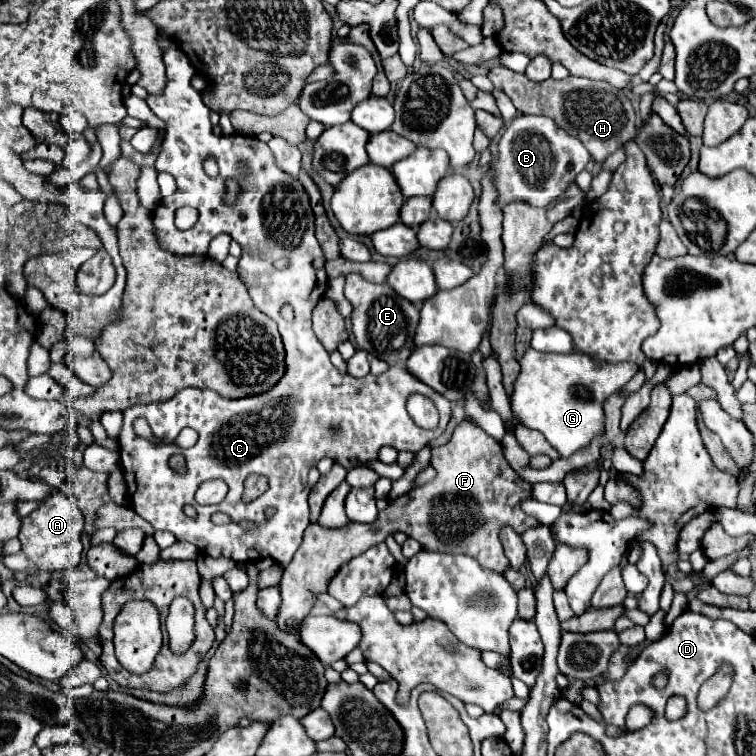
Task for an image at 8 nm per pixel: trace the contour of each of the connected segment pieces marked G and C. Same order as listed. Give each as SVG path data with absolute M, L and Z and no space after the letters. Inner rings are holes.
M529 349L521 359L521 373L515 381L515 391L511 397L513 419L517 425L523 423L541 431L545 439L561 453L561 457L569 457L587 447L593 437L605 431L605 399L627 385L637 369L639 367L629 361L597 363L585 353L557 355Z
M173 45L169 51L163 53L163 63L167 67L165 93L163 95L149 95L147 105L157 117L161 117L167 123L165 139L163 139L161 153L157 157L155 167L157 167L157 171L167 171L175 177L177 191L175 191L175 195L161 199L159 205L155 207L157 239L171 253L189 253L189 255L205 255L209 241L219 233L231 235L241 245L241 257L238 262L237 273L249 289L249 295L251 295L255 307L261 309L263 313L267 313L279 325L279 333L281 333L283 347L285 347L285 375L269 391L265 391L261 395L243 397L243 399L225 399L219 393L205 391L205 389L181 389L175 397L171 397L167 401L129 407L127 411L123 411L125 419L123 419L123 429L119 433L123 475L125 475L125 483L127 483L127 491L129 491L129 499L131 499L133 509L145 521L149 521L153 525L153 529L169 531L179 541L189 541L189 543L197 545L205 555L211 555L211 557L229 557L233 561L243 561L243 563L271 557L273 561L287 565L293 559L295 551L299 549L301 539L303 539L303 531L309 525L307 473L311 467L315 467L323 457L329 457L335 463L341 463L347 471L355 469L355 467L367 467L371 461L375 461L379 457L379 449L385 445L395 447L397 451L417 453L419 449L423 449L425 445L435 441L445 431L449 417L451 417L451 403L441 393L433 391L431 387L421 383L415 375L411 375L405 369L405 365L391 365L379 377L375 377L371 373L365 377L351 377L351 375L341 375L335 369L335 365L329 359L327 349L321 345L321 341L315 337L315 333L311 329L311 313L313 313L315 305L319 303L319 299L327 291L327 275L325 275L325 257L323 257L323 251L319 247L319 241L315 239L315 215L313 215L313 209L309 205L309 197L307 197L303 185L299 183L297 177L293 177L293 175L289 175L277 167L271 149L267 147L267 143L259 141L257 137L245 137L245 135L215 137L213 135L211 121L207 115L209 109L201 101L201 93L191 87L191 77L195 75L195 69L177 45ZM207 155L213 155L217 159L219 177L207 177L205 175L203 161ZM239 163L245 163L247 173L239 173ZM225 177L235 177L241 183L243 193L241 193L237 207L225 207L223 205L221 195L225 193ZM183 205L191 205L191 207L199 209L197 223L187 231L181 231L175 227L175 211ZM269 231L285 231L285 245L271 241ZM281 255L287 255L287 261L289 261L287 269L273 267L275 259L281 259ZM283 305L289 305L293 309L291 321L285 321L281 317ZM411 393L423 393L435 401L435 405L441 413L441 423L435 431L425 431L425 429L417 427L411 421L411 417L407 415L405 401ZM137 417L147 419L153 435L165 439L167 445L155 447L147 439L135 435L133 421ZM329 425L339 427L337 437L331 435ZM185 427L191 427L199 433L197 443L189 449L181 449L181 447L173 445L175 437ZM173 453L181 453L187 459L187 473L179 475L179 473L171 471L167 461ZM257 471L261 471L261 475L265 475L269 479L269 489L261 497L257 497L249 503L243 503L241 501L243 483L251 473L257 473ZM207 479L225 479L225 483L229 485L229 493L219 505L199 505L195 501L197 487ZM185 503L191 503L195 507L197 515L193 519L183 513ZM269 507L275 509L275 515L265 517L265 509L269 509ZM217 511L227 513L231 517L231 523L229 525L213 525L211 515ZM245 519L257 523L257 527L253 531L245 531L241 527L241 521L245 521Z

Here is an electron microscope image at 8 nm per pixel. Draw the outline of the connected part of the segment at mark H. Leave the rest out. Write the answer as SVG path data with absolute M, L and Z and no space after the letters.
M499 65L489 69L487 77L493 81L497 89L503 89L511 97L517 111L525 115L553 117L565 131L579 137L597 163L603 163L611 153L615 153L621 145L635 139L637 135L635 111L629 97L625 95L625 91L619 91L605 81L569 75L565 79L551 77L541 83L534 83L525 73L517 73Z

